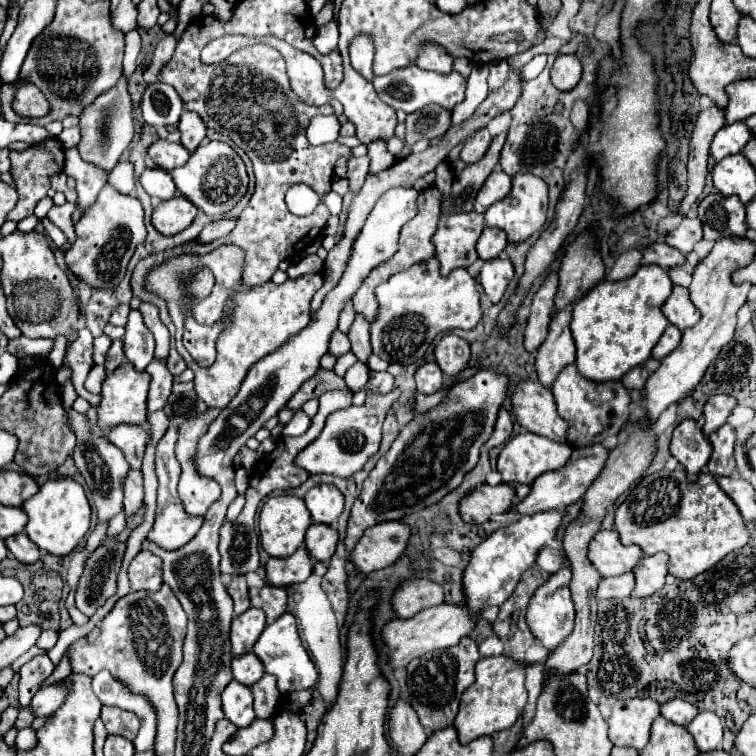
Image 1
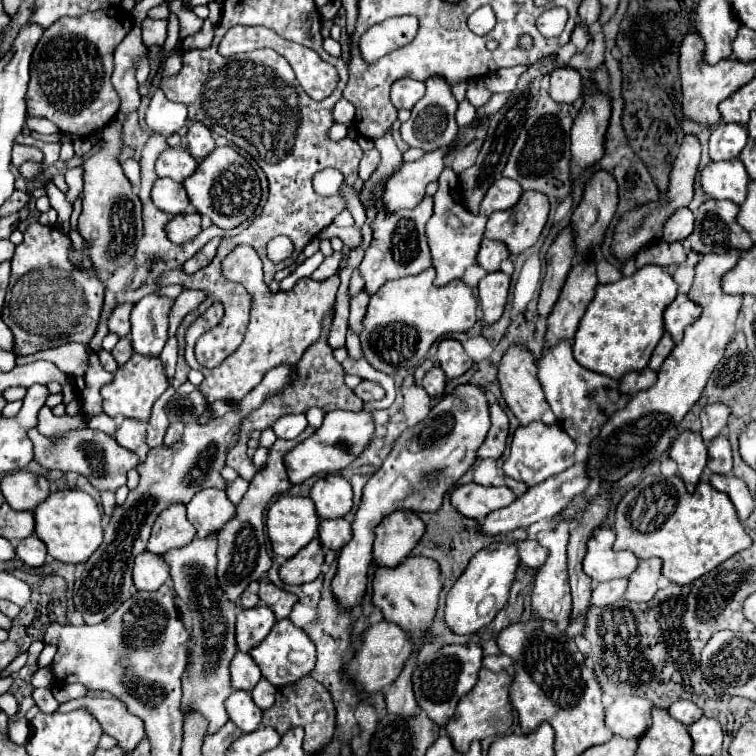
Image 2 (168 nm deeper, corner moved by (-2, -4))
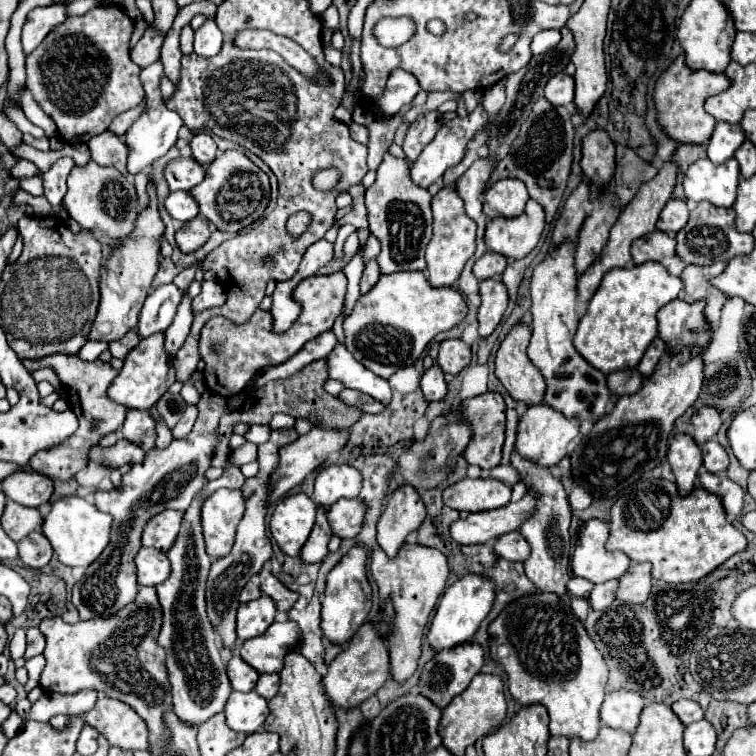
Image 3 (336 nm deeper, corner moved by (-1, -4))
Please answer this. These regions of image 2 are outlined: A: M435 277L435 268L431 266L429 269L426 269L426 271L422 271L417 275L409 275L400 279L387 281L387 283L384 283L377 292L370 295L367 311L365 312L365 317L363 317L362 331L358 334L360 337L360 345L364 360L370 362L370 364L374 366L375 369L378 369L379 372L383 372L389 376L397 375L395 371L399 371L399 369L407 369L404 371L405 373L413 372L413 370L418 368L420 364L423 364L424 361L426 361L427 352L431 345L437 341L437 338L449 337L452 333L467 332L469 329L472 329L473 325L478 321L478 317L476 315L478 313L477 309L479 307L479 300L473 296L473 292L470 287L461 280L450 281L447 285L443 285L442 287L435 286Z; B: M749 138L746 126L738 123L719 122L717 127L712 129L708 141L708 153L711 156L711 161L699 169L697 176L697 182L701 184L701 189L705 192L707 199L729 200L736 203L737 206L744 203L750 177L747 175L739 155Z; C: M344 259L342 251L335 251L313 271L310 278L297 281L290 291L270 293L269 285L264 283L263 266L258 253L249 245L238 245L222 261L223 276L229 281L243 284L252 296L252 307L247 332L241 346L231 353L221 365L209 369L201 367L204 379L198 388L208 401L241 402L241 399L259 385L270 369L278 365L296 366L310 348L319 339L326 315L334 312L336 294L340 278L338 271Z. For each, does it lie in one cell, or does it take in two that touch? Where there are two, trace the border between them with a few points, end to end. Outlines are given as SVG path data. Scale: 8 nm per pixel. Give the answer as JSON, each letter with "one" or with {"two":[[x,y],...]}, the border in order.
{"A":"one","B":{"two":[[738,158],[719,161],[711,160]]},"C":{"two":[[337,274],[335,273],[323,279],[310,278]]}}

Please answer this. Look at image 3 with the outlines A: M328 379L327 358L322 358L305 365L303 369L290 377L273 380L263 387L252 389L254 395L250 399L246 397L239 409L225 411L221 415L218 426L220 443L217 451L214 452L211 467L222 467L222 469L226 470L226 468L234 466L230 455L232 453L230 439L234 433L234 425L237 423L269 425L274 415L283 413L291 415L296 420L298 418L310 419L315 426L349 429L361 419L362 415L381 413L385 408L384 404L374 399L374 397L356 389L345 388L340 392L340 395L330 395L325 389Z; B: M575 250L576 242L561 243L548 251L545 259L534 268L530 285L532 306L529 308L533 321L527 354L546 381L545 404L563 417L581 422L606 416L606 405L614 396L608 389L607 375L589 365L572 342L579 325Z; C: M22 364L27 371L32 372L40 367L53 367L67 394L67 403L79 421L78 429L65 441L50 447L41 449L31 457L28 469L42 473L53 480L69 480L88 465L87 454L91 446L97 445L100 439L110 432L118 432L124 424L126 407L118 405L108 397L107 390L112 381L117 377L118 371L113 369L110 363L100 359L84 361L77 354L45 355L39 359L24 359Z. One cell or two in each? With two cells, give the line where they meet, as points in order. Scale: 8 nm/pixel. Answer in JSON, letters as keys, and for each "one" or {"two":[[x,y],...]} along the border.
{"A":{"two":[[336,396],[347,404],[360,408],[365,413]]},"B":"one","C":"one"}

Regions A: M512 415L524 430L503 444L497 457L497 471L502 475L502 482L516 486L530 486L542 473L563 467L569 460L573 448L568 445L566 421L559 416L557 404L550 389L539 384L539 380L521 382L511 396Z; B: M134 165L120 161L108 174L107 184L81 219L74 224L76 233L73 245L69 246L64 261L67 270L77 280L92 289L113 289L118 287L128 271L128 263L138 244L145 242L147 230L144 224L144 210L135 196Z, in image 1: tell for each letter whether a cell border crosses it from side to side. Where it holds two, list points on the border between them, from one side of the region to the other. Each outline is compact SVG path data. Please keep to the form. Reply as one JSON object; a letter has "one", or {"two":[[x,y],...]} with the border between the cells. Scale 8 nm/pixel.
{"A":{"two":[[524,431],[544,435],[567,444]]},"B":{"two":[[107,184],[117,191],[127,195],[134,195]]}}

